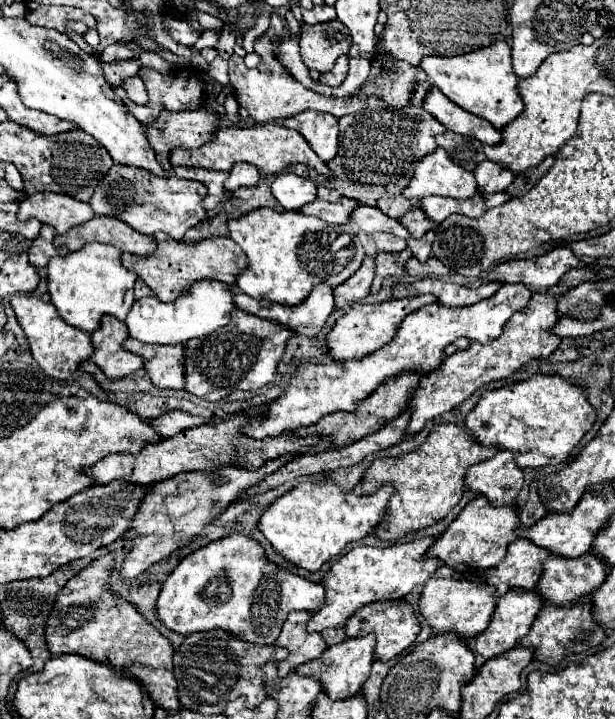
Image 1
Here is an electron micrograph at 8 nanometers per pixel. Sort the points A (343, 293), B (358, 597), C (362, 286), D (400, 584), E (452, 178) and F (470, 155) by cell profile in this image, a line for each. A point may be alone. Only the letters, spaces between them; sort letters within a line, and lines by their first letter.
A C
B D
E
F

